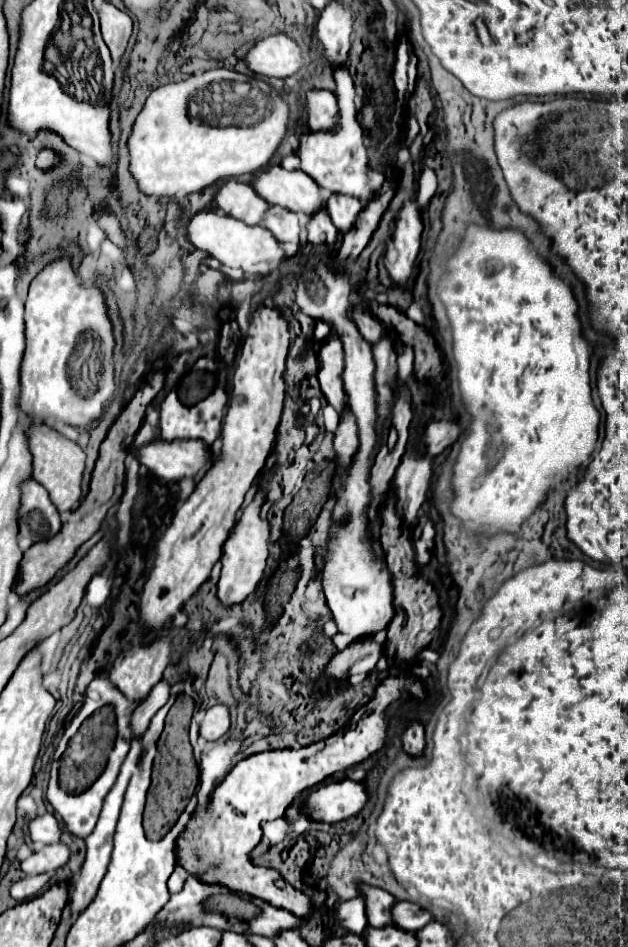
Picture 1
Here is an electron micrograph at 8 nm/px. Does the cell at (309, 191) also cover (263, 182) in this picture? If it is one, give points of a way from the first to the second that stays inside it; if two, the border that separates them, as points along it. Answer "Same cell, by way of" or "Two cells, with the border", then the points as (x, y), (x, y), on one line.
Same cell, by way of (286, 180)

